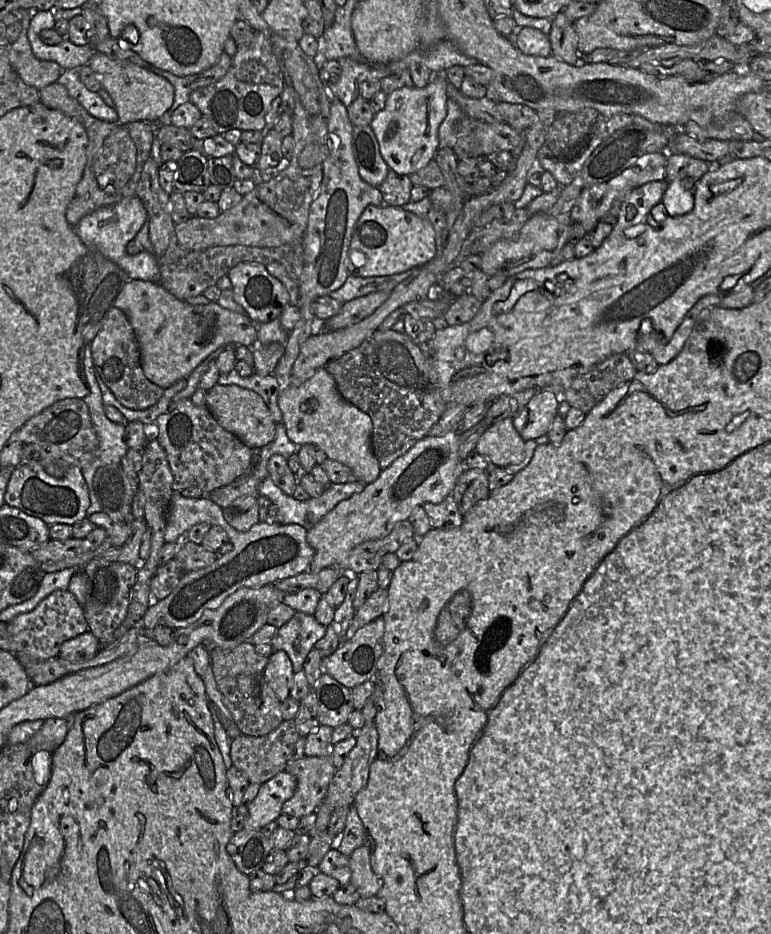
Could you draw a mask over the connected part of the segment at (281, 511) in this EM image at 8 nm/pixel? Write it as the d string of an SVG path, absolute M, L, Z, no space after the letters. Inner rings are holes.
M267 476L259 485L259 495L265 496L278 506L276 517L267 517L266 522L278 524L298 524L310 530L336 505L350 498L355 493L363 491L365 484L356 481L348 483L329 483L324 492L306 501L296 500L293 496L285 494L275 485L270 476Z

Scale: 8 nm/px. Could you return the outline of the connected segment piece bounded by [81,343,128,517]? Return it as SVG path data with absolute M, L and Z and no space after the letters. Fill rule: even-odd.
M90 343L86 344L85 346L84 369L90 392L87 396L83 398L83 400L88 406L92 425L99 440L99 447L96 451L95 459L88 467L81 468L83 477L86 481L89 490L90 506L88 507L86 512L86 517L88 517L91 514L102 512L102 506L100 505L99 500L97 499L95 491L93 489L93 477L96 470L99 467L103 467L109 464L120 464L121 459L126 454L128 448L124 441L125 426L123 426L122 424L112 422L108 419L107 415L105 414L102 393L96 379L96 371L94 369Z

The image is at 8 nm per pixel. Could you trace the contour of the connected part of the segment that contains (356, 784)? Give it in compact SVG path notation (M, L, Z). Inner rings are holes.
M374 723L357 731L357 743L330 781L322 803L334 810L352 806L356 795L366 786L378 749L378 732Z

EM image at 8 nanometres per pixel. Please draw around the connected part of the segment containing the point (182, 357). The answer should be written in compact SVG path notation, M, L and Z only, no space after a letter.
M130 279L122 291L116 297L114 303L114 307L122 310L129 319L129 322L134 330L137 343L140 350L141 357L141 366L144 372L145 377L151 381L152 383L166 389L170 386L174 385L180 380L187 379L187 377L192 373L192 371L212 352L217 350L219 347L227 345L227 344L237 344L244 346L254 346L256 340L258 339L257 334L257 324L262 323L254 323L247 315L242 315L237 312L233 312L231 310L225 309L221 307L217 302L210 302L206 305L191 305L186 301L180 300L176 298L174 295L169 293L160 283L154 283L150 281Z

